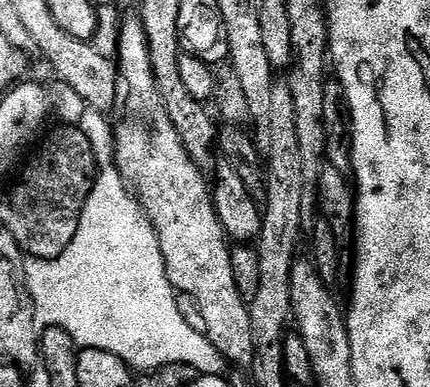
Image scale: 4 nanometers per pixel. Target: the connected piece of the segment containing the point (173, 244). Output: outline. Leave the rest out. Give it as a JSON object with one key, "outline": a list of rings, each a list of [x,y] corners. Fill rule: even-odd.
{"outline":[[[126,17],[122,21],[115,62],[119,67],[119,78],[124,89],[125,86],[129,89],[129,99],[125,102],[126,108],[129,109],[129,115],[115,126],[117,148],[115,165],[121,171],[121,177],[139,195],[141,207],[145,209],[145,214],[148,215],[159,236],[159,246],[163,252],[167,276],[171,280],[174,290],[178,295],[185,297],[186,294],[197,305],[197,310],[201,313],[202,323],[200,322],[200,325],[203,327],[205,337],[222,354],[226,363],[233,365],[234,362],[237,366],[252,367],[251,316],[244,296],[235,286],[231,266],[231,242],[225,237],[223,224],[219,224],[219,216],[213,207],[210,183],[196,160],[190,156],[175,124],[171,124],[171,116],[167,116],[165,106],[161,102],[161,93],[157,91],[155,82],[155,72],[151,68],[151,52],[147,44],[147,32],[144,31],[144,24],[141,23],[140,17]]]}

